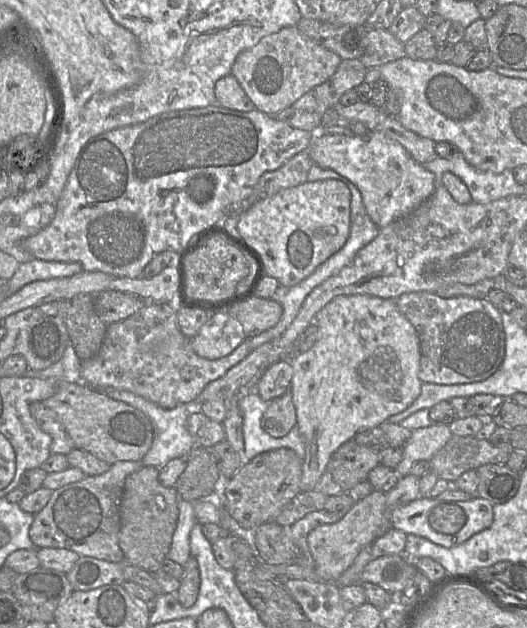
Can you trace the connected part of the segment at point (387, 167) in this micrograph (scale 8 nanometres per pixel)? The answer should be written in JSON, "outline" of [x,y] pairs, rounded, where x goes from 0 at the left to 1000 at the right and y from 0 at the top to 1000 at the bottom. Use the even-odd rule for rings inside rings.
{"outline":[[[704,207],[689,217],[602,212],[584,244],[596,261],[634,271],[681,301],[696,341],[719,363],[782,338],[818,312],[827,298],[825,280],[818,272],[789,256],[761,229],[717,207]]]}

